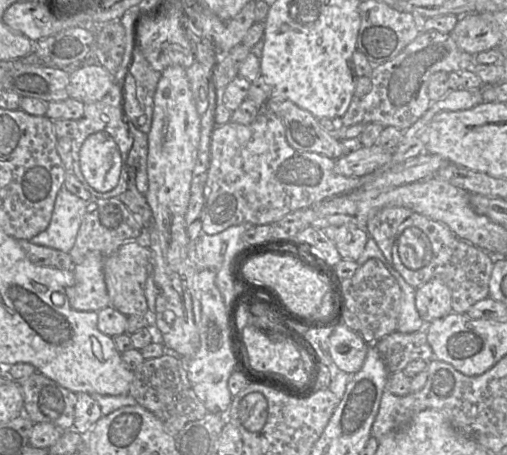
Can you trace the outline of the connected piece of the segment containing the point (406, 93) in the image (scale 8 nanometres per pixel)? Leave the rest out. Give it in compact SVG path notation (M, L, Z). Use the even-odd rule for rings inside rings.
M437 30L420 32L397 56L380 65L374 65L371 73L371 90L363 97L355 97L342 117L345 127L368 123L393 126L404 132L427 111L432 103L428 97L431 75L439 71L462 72L472 69L474 56L461 50L448 33Z

